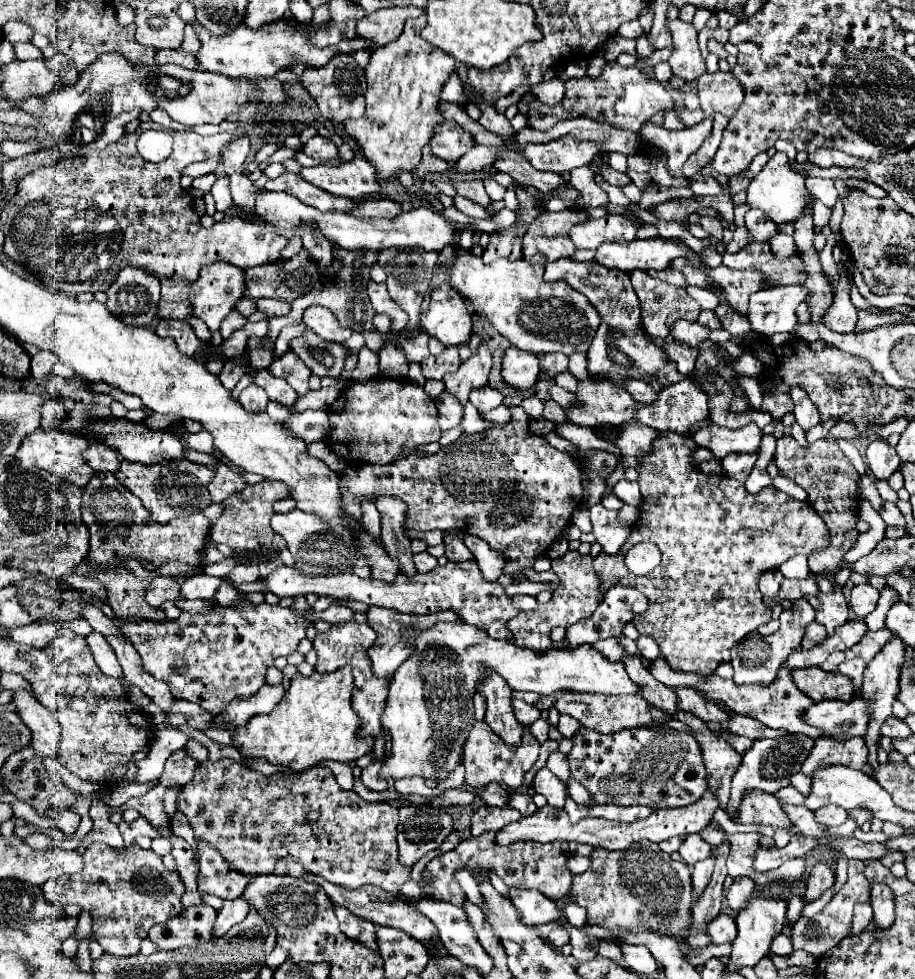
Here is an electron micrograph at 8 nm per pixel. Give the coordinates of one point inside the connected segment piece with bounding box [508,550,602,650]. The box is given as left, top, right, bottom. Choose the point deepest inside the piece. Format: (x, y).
(576, 598)

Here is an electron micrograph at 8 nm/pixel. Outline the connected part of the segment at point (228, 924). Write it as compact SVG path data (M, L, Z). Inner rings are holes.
M238 896L234 900L224 900L224 906L218 910L218 918L214 924L214 936L222 938L234 924L242 922L250 912L250 904Z

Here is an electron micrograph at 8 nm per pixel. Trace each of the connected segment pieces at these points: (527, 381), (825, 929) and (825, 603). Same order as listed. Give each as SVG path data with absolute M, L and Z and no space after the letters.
M508 348L502 360L502 376L504 380L518 388L528 390L540 374L540 358L532 356L532 352L520 352L520 348Z
M850 860L848 862L848 882L832 896L832 900L814 916L808 920L810 926L806 926L804 922L796 922L792 926L792 946L794 950L804 950L816 958L824 956L824 952L828 952L830 948L834 948L836 944L840 944L840 940L848 938L852 934L852 908L856 902L868 902L870 900L870 884L864 878L864 862L860 860Z
M840 590L837 594L806 596L806 600L816 610L816 622L822 624L828 634L834 634L834 630L848 620L849 604Z

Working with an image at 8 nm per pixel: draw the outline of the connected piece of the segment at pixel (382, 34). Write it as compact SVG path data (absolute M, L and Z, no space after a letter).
M394 6L394 8L382 8L372 14L368 14L364 20L358 24L358 36L372 40L376 46L384 46L396 36L400 36L400 30L404 28L404 22L408 18L418 18L424 14L424 8L414 8L414 6Z

